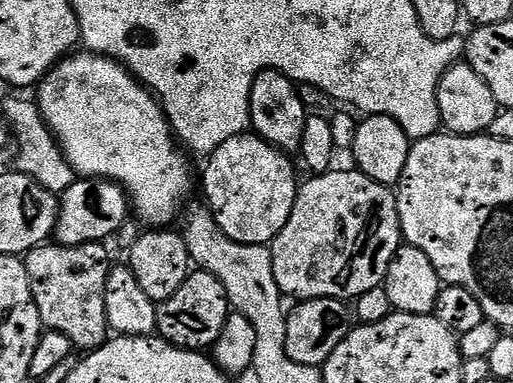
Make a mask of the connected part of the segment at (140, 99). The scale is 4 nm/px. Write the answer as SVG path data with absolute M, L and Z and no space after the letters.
M72 53L67 58L60 61L52 71L43 79L42 83L38 84L37 92L39 91L39 97L37 97L37 104L40 109L40 113L43 115L44 121L47 123L47 127L55 136L59 142L59 146L62 147L63 155L68 161L68 165L75 172L76 176L86 177L88 179L109 179L119 184L127 193L129 200L130 210L140 219L144 224L142 225L147 229L167 229L172 226L171 223L175 218L180 218L181 208L188 202L187 194L191 191L191 186L196 186L197 179L191 176L191 163L188 152L181 149L180 144L177 142L174 131L171 130L171 124L167 121L167 116L163 113L163 108L158 99L123 66L122 63L118 63L116 59L108 59L105 55L96 55L94 53Z

